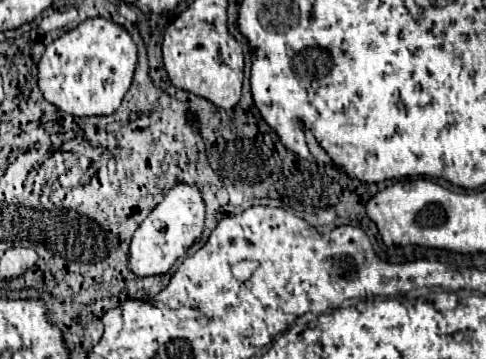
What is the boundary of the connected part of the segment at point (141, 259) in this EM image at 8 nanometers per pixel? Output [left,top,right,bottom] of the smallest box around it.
[130,184,206,276]

